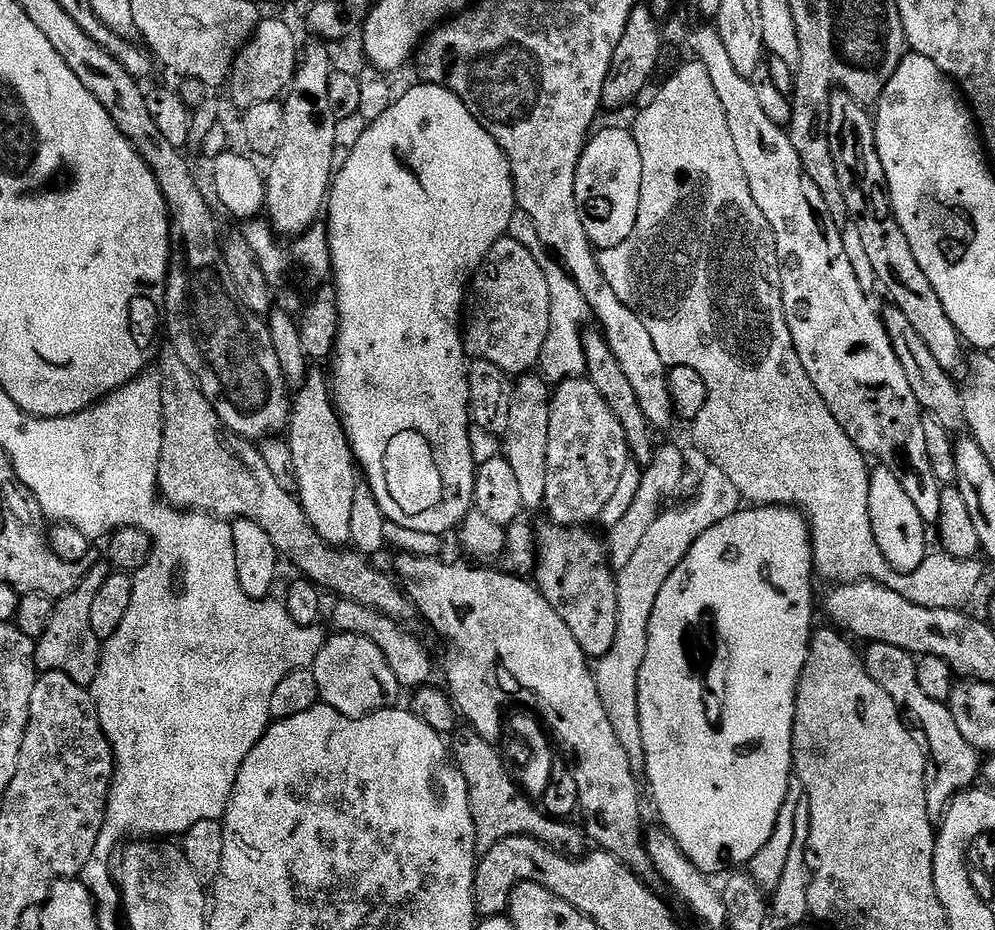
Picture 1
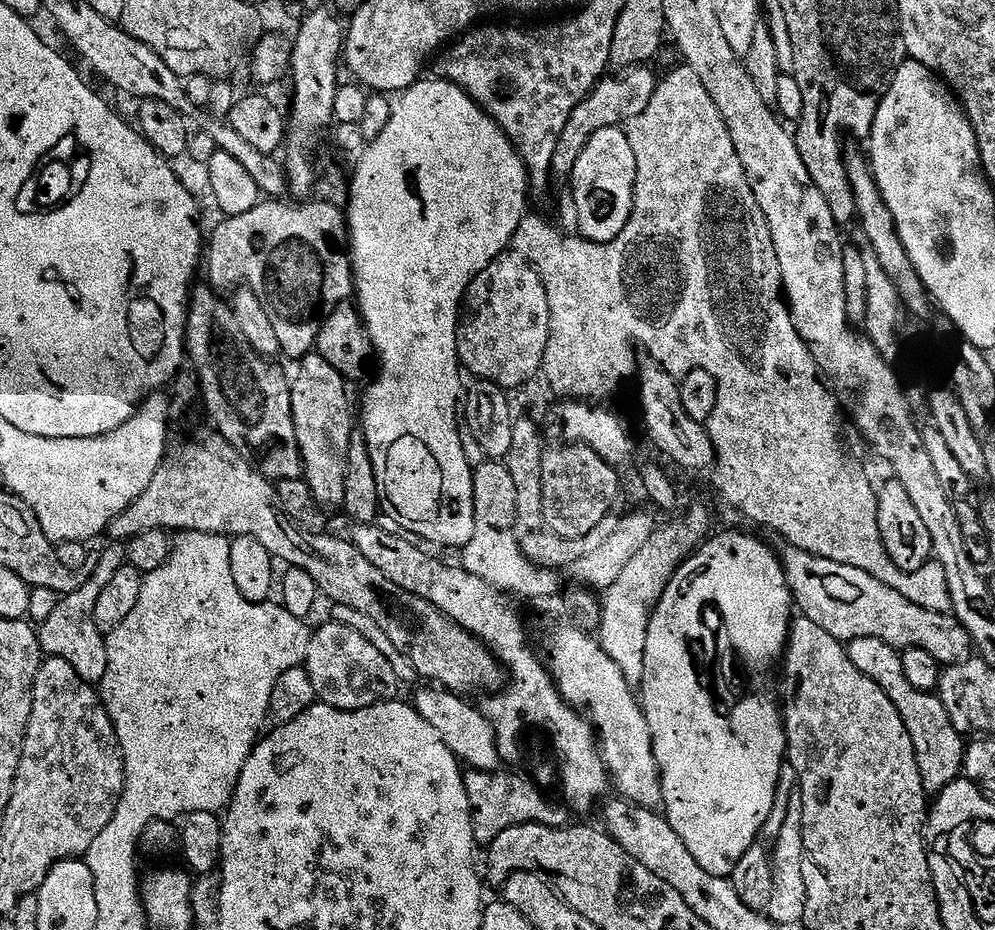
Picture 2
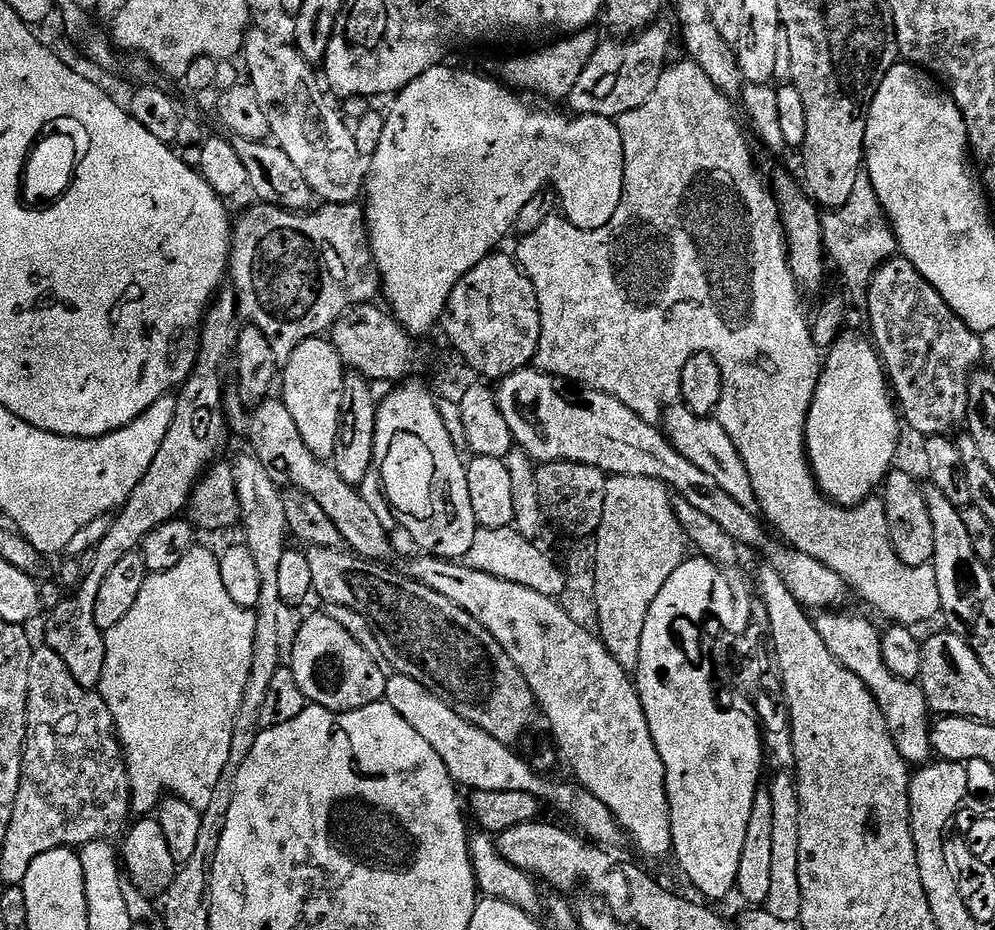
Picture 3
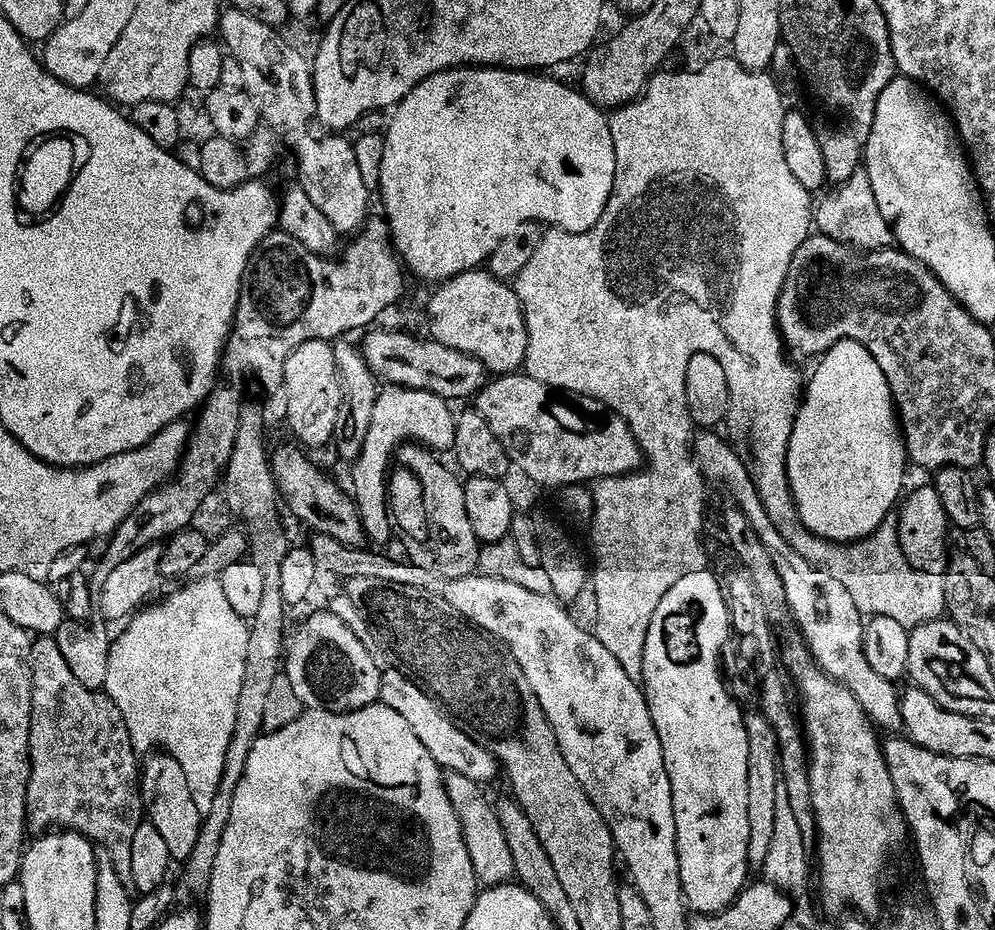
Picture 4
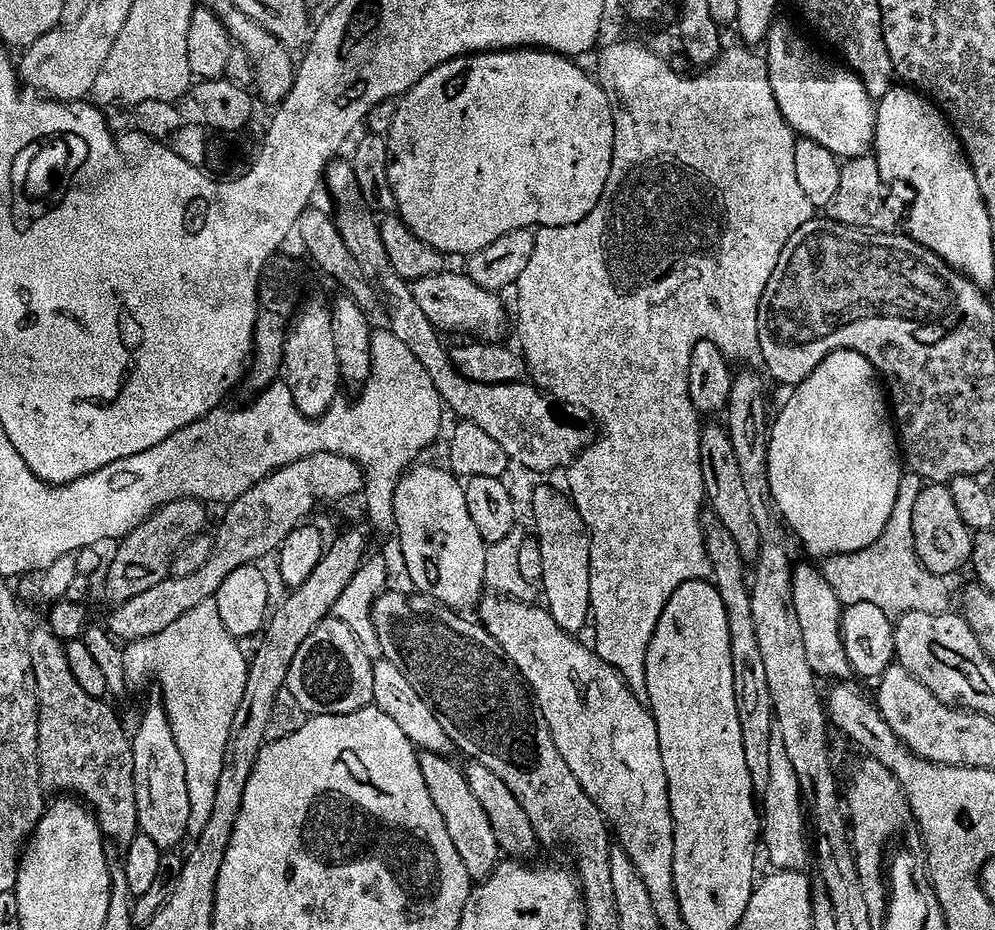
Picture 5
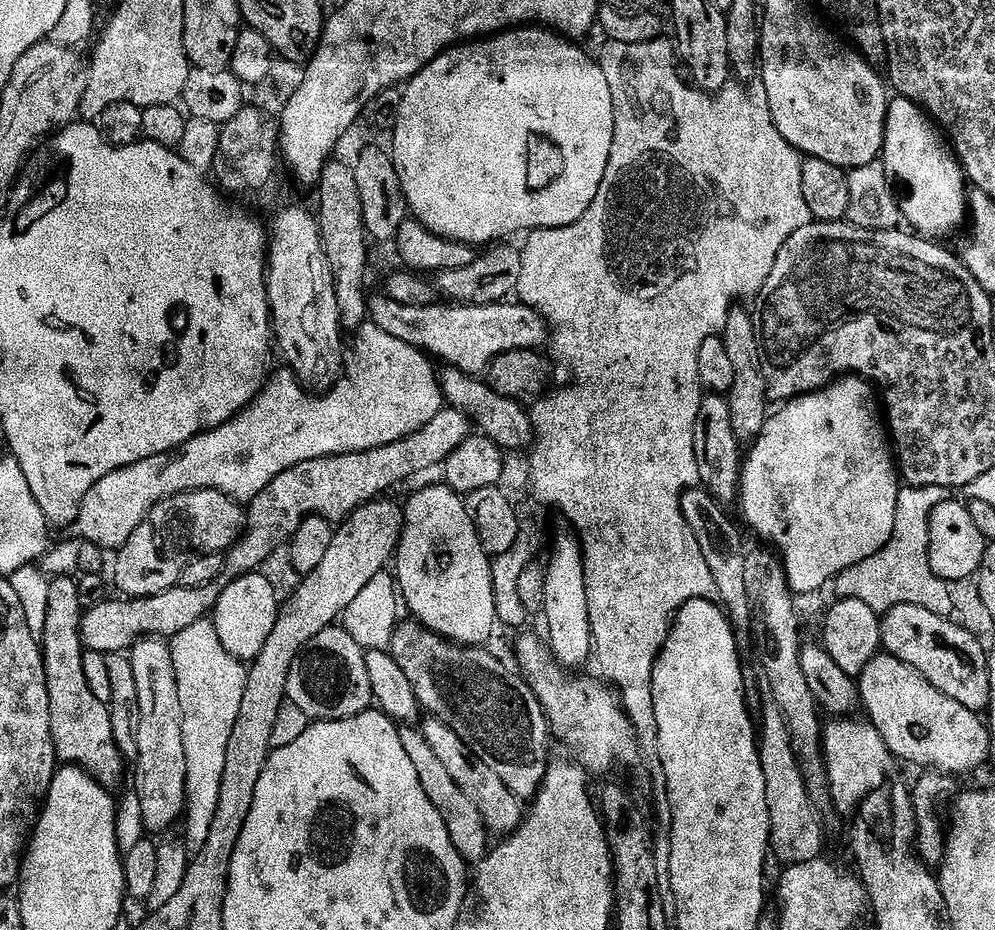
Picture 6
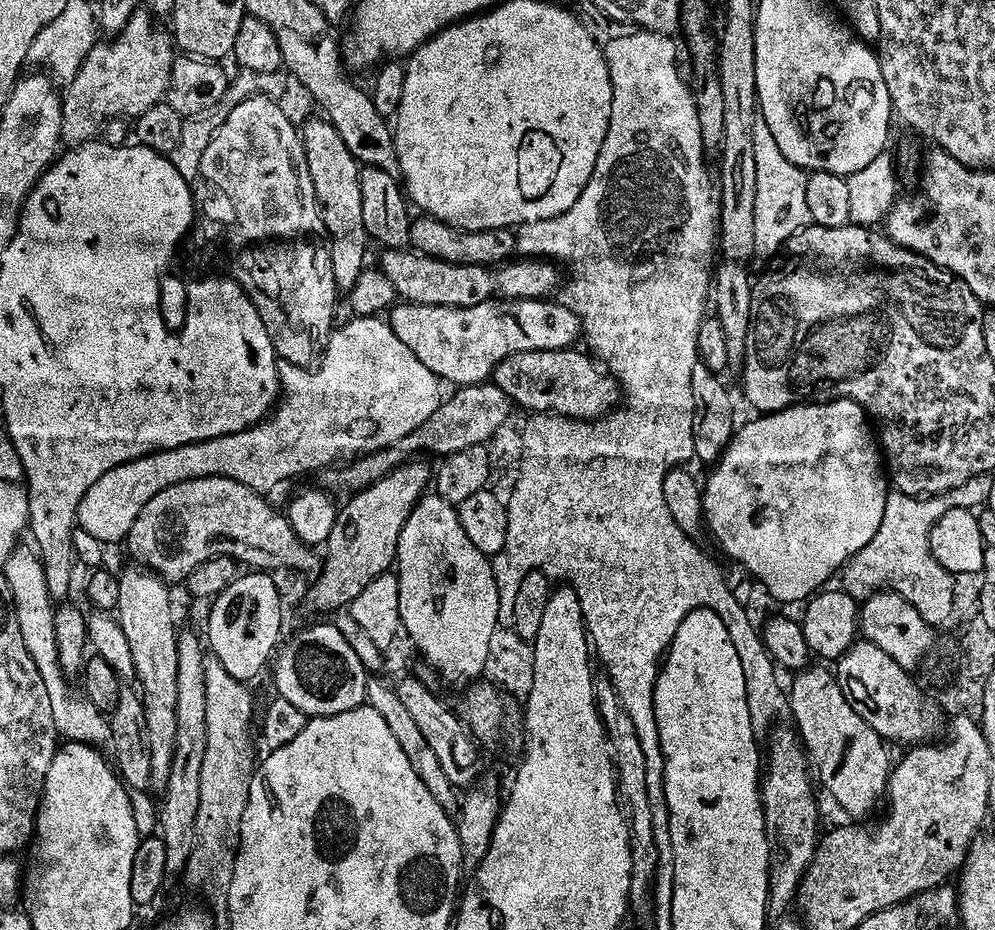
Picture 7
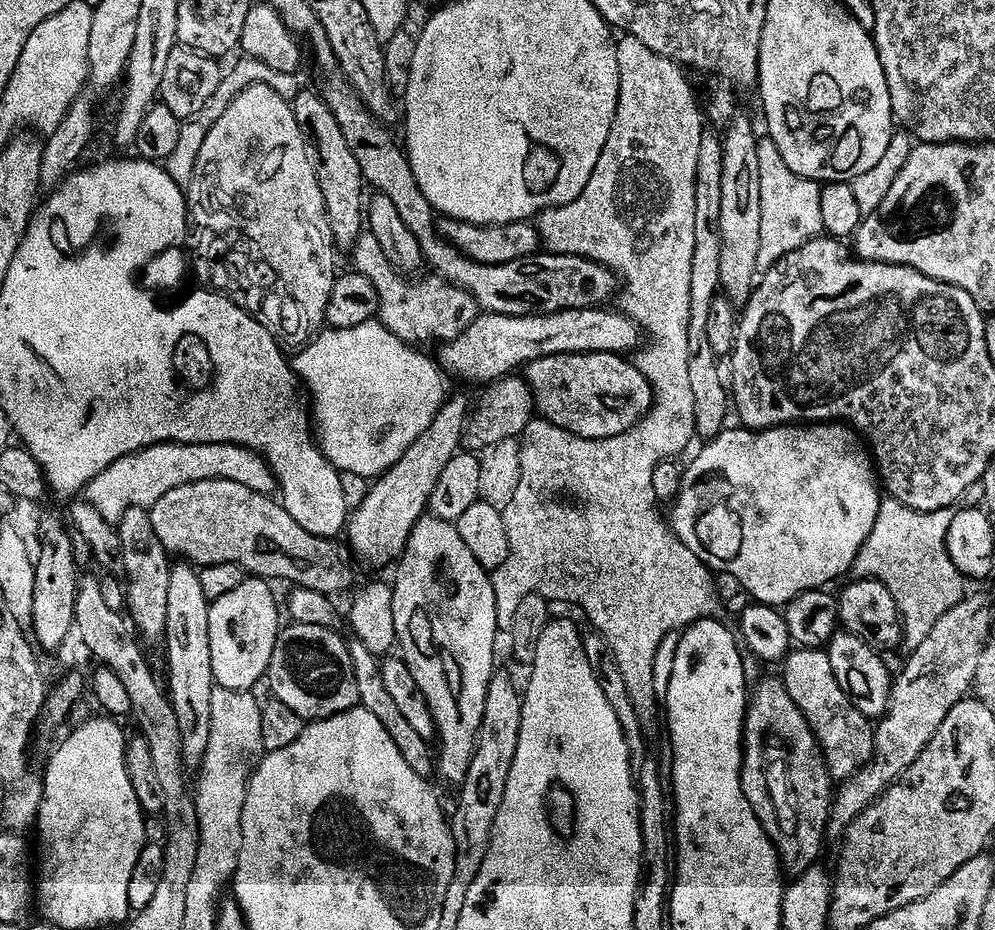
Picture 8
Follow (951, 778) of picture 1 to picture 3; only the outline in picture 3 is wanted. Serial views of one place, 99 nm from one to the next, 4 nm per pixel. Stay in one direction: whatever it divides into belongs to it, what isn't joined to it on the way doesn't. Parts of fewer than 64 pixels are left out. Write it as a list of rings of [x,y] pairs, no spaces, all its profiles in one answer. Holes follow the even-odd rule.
[[[824,610],[815,617],[814,623],[818,634],[822,634],[822,642],[826,642],[826,650],[830,650],[837,662],[846,666],[846,670],[850,670],[850,674],[857,676],[870,690],[886,718],[890,738],[894,738],[894,746],[898,746],[898,754],[902,754],[904,761],[909,766],[927,765],[933,759],[934,751],[928,720],[930,709],[923,690],[919,683],[898,678],[886,666],[880,646],[881,629],[876,629],[866,617],[851,616],[846,611]]]

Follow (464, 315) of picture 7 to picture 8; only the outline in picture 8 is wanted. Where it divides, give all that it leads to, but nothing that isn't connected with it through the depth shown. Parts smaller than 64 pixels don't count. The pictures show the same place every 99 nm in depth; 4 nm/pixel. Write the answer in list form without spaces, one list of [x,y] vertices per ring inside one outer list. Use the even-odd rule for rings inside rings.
[[[603,307],[579,308],[564,312],[551,312],[549,316],[497,316],[481,314],[477,316],[469,328],[457,340],[445,343],[438,355],[438,363],[449,377],[457,376],[460,380],[469,380],[472,384],[487,386],[503,376],[513,375],[538,358],[561,356],[575,352],[614,352],[617,354],[632,354],[641,347],[642,329],[635,320],[625,316],[619,310],[604,312]]]

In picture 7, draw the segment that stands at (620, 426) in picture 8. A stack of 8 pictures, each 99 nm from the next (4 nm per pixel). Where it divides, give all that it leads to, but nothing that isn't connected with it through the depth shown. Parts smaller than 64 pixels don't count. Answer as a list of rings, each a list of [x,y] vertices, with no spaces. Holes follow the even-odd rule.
[[[580,350],[518,354],[498,366],[494,383],[511,397],[517,409],[525,408],[532,412],[528,414],[547,414],[565,420],[599,422],[622,404],[621,381],[605,365],[597,362],[591,355],[583,356]]]

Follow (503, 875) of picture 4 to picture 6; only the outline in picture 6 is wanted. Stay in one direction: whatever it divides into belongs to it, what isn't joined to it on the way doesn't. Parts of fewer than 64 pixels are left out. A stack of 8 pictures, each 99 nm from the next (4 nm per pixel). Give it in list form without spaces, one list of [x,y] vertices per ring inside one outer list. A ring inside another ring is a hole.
[[[401,727],[400,737],[406,755],[410,758],[410,762],[414,762],[414,771],[418,774],[418,782],[422,782],[422,790],[426,790],[430,802],[434,802],[434,810],[442,814],[442,822],[446,822],[446,830],[450,830],[450,842],[454,842],[458,854],[469,865],[479,865],[490,851],[490,843],[488,844],[490,833],[482,822],[482,814],[478,814],[474,802],[470,802],[470,798],[466,798],[466,794],[462,794],[462,789],[455,784],[454,778],[450,778],[442,758],[435,756],[433,748],[427,744],[423,731],[419,727]]]

